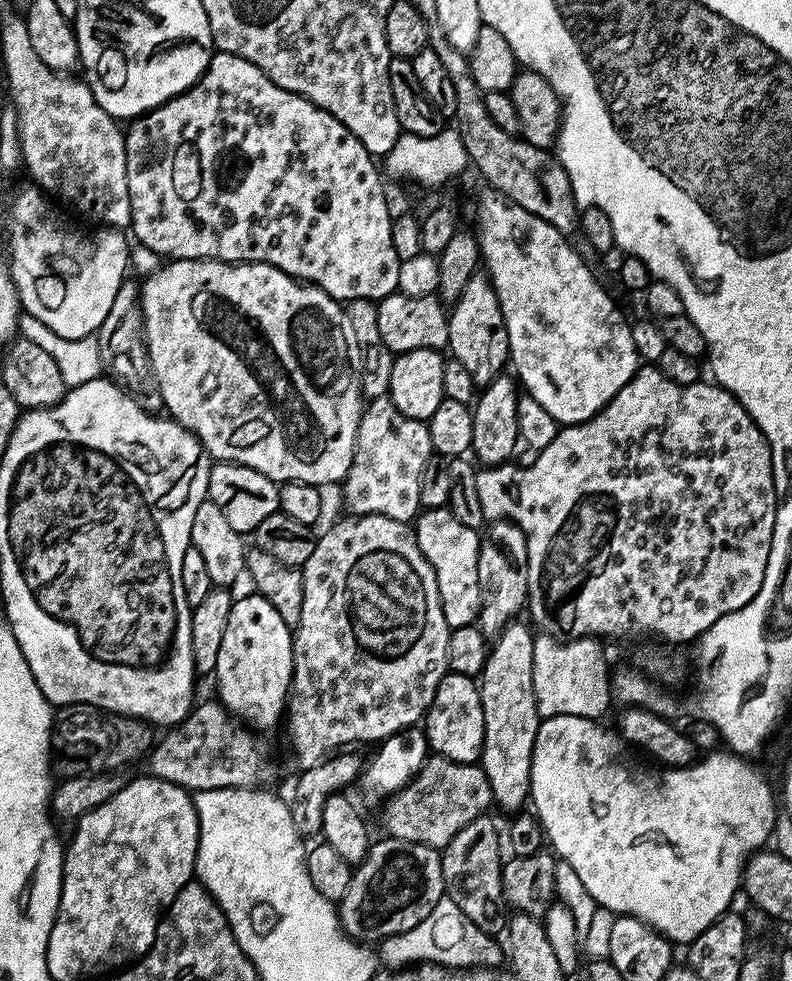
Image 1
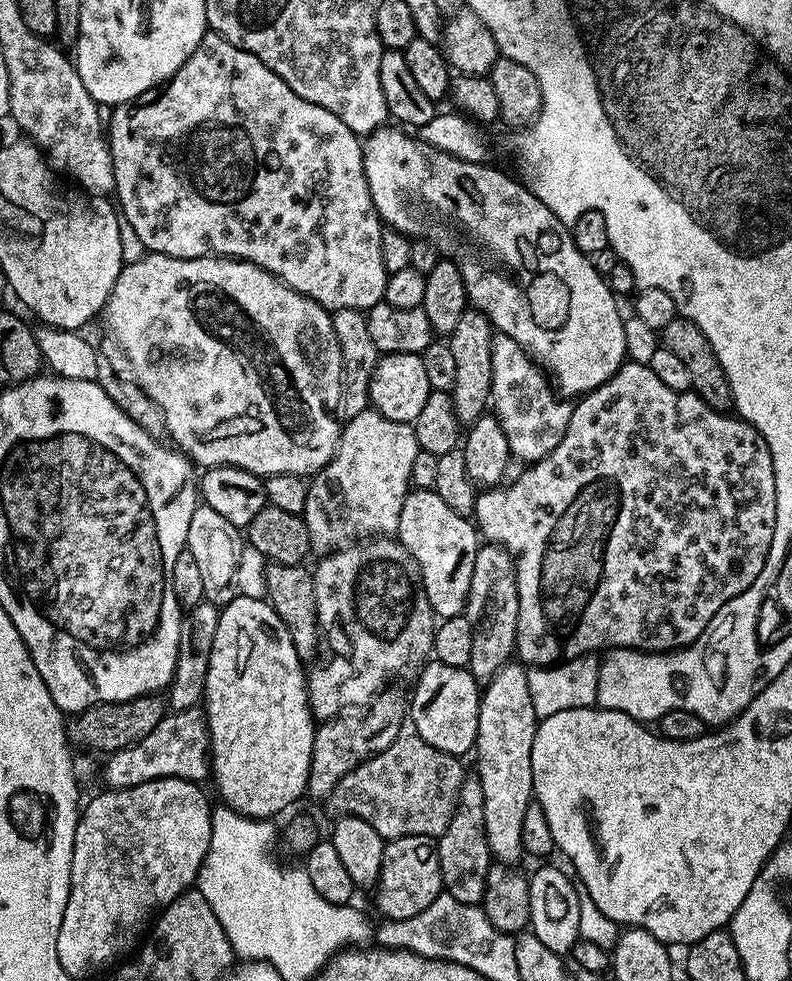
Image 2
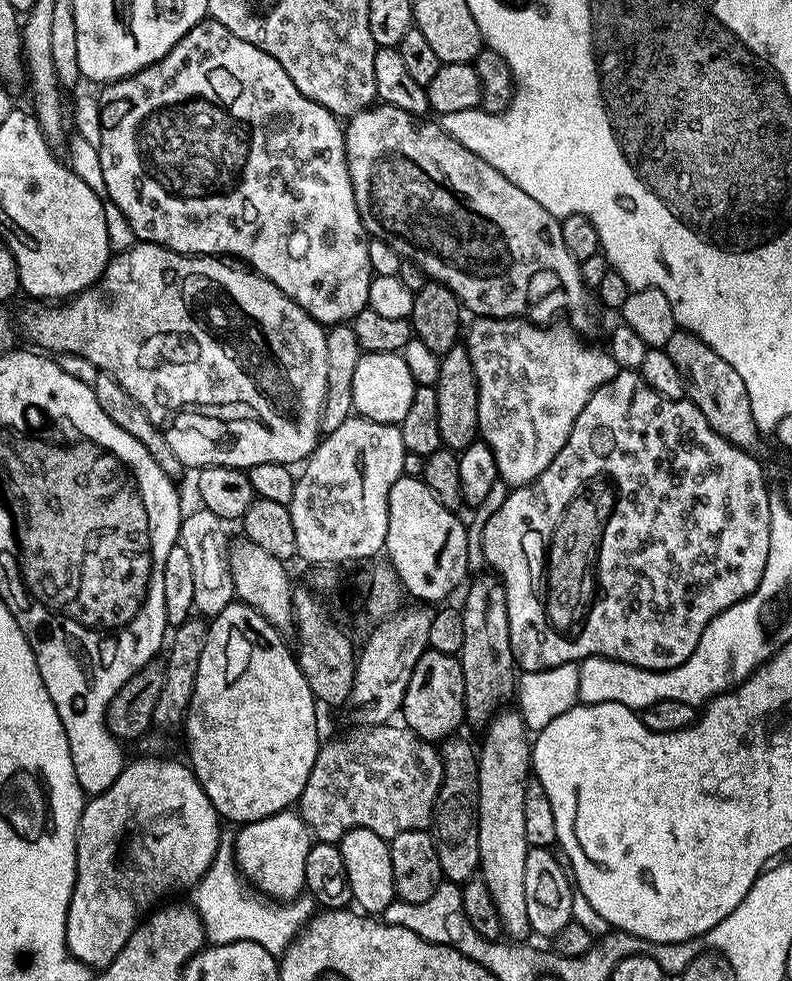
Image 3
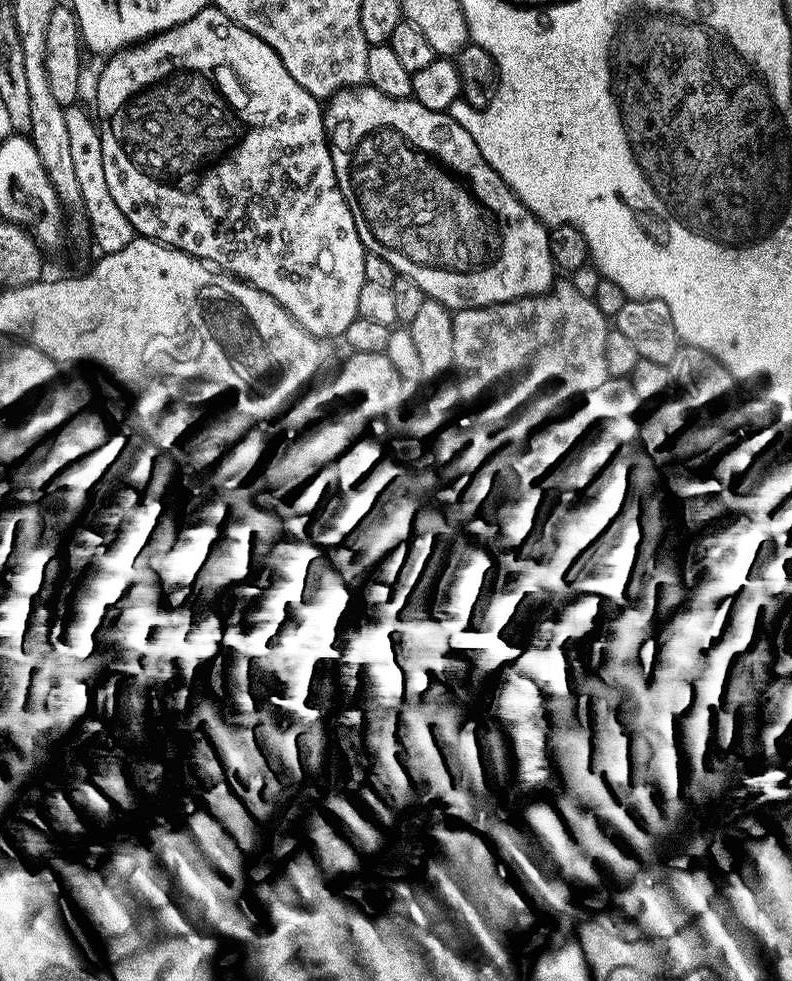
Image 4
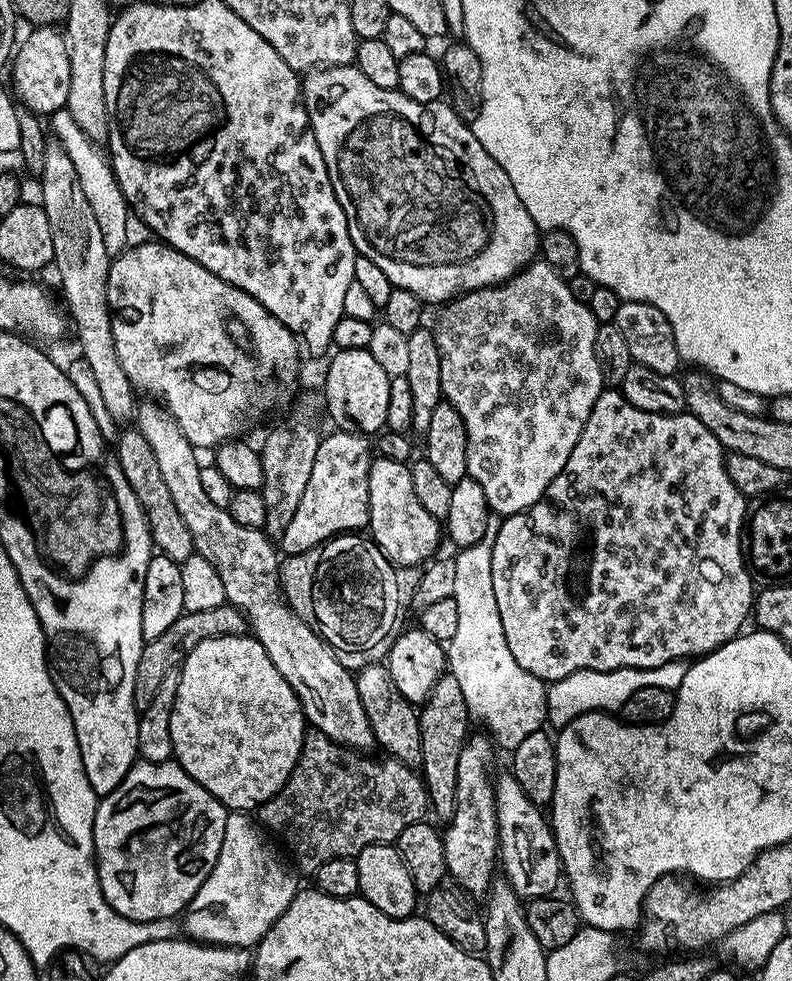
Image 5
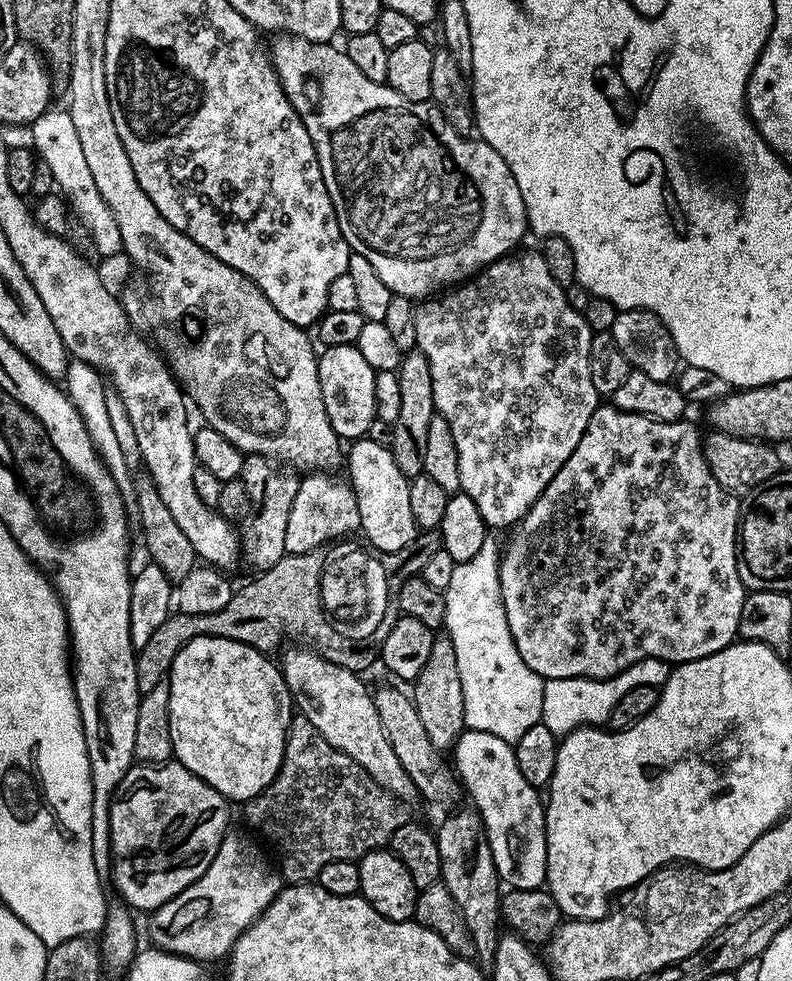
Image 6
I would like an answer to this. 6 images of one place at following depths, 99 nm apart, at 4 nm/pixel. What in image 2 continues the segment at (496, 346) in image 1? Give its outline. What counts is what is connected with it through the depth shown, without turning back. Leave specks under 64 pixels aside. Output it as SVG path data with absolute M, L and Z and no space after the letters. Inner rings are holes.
M469 310L458 318L447 344L454 353L454 387L450 393L452 405L461 425L471 426L479 416L489 411L492 398L492 337L494 329L486 314Z

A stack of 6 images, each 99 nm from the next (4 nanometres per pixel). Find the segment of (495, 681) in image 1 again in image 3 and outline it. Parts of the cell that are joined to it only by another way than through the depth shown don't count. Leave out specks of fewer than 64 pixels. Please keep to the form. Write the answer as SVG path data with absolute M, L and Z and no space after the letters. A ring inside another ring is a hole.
M501 710L483 729L484 745L479 745L478 759L478 854L480 855L479 875L484 875L483 887L490 890L496 909L500 915L500 926L508 932L513 941L520 942L524 935L532 932L530 918L526 918L526 854L529 846L526 842L526 786L530 779L532 746L530 731L519 711Z

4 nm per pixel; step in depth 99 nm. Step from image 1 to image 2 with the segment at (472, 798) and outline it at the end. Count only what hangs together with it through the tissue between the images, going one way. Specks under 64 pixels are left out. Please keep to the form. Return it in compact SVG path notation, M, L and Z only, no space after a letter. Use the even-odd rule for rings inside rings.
M401 734L386 750L377 756L364 760L350 774L346 774L334 786L332 793L326 797L326 805L337 817L360 816L374 830L378 830L380 837L385 841L397 840L406 836L428 836L437 839L446 830L453 810L456 809L456 799L460 787L464 785L466 769L463 768L461 757L451 756L426 742L421 736L415 734Z

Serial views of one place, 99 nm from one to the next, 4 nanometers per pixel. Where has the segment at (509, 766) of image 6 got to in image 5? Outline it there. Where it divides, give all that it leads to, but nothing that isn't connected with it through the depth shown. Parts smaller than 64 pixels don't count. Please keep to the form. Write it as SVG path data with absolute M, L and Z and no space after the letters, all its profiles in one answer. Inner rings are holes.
M497 775L496 786L496 817L498 818L498 834L500 835L499 863L502 872L510 881L521 898L551 896L557 890L556 883L562 880L562 865L556 836L547 815L530 798L526 798L526 790L518 786L512 775Z

